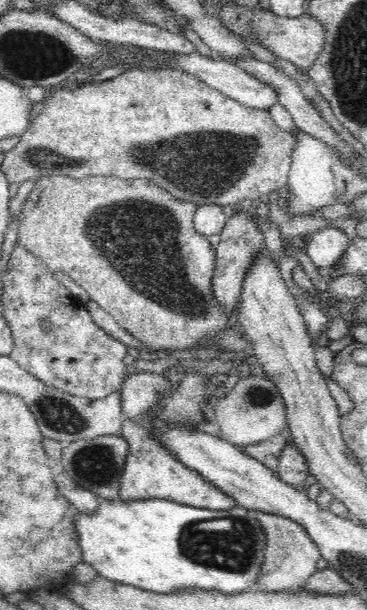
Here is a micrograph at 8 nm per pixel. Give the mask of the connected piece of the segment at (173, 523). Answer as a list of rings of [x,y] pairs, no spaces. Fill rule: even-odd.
[[[100,498],[99,508],[93,514],[83,514],[77,512],[77,516],[73,518],[73,525],[77,531],[77,541],[81,545],[81,553],[83,553],[83,562],[91,564],[98,572],[98,575],[109,579],[110,581],[120,582],[126,585],[136,586],[138,589],[150,590],[159,594],[169,594],[181,588],[189,588],[190,590],[211,590],[221,592],[223,594],[235,594],[253,590],[251,586],[257,582],[259,574],[261,574],[261,566],[265,560],[265,550],[267,548],[267,537],[265,531],[257,519],[258,512],[235,505],[229,510],[211,510],[208,508],[197,508],[196,506],[182,505],[165,499],[145,499],[137,501],[129,501],[113,504],[109,499]]]

